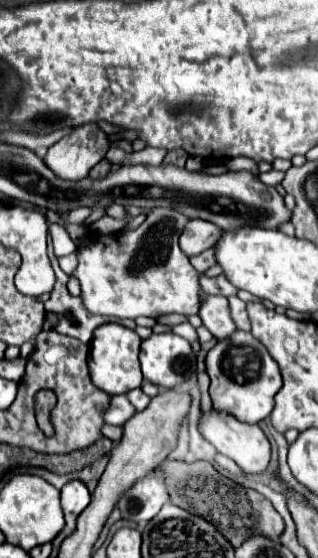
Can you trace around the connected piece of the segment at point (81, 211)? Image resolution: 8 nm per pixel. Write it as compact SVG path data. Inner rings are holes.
M78 208L78 210L72 210L64 216L64 222L68 224L82 224L86 218L90 216L90 210L88 208Z

